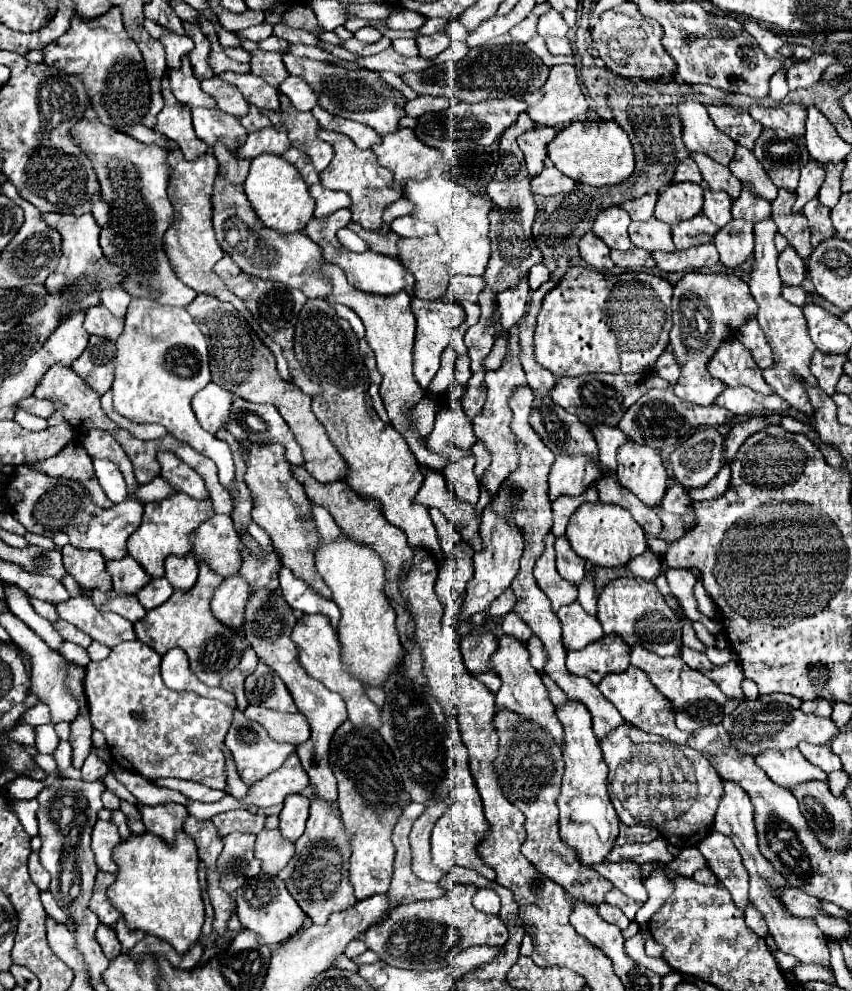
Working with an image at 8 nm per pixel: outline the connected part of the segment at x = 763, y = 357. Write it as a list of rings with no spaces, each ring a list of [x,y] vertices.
[[[751,315],[751,317],[739,327],[737,339],[739,339],[745,347],[749,347],[749,351],[753,353],[753,357],[755,357],[755,361],[757,361],[757,365],[759,365],[761,369],[771,369],[771,367],[775,367],[773,349],[771,349],[771,345],[767,343],[765,333],[763,333],[763,329],[761,329],[759,323],[757,323],[757,317]]]

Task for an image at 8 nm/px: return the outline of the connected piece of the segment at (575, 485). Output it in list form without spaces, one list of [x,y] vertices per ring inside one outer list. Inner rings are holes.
[[[557,455],[549,473],[549,497],[551,501],[561,495],[579,495],[585,487],[599,479],[599,463],[589,455]]]

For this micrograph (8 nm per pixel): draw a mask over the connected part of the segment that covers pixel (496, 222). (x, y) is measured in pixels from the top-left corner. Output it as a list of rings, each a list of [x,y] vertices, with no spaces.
[[[527,113],[519,115],[517,121],[501,135],[501,145],[499,145],[499,153],[501,153],[501,159],[499,159],[499,165],[497,165],[497,173],[493,177],[493,181],[489,183],[487,187],[487,195],[491,199],[491,203],[495,205],[497,211],[491,211],[489,213],[489,239],[491,239],[491,259],[489,259],[489,265],[487,265],[487,271],[485,271],[485,289],[481,291],[479,295],[479,305],[481,305],[481,319],[477,325],[469,327],[469,331],[465,333],[465,345],[469,347],[469,357],[471,357],[471,371],[473,371],[473,377],[469,379],[467,383],[467,393],[463,397],[463,409],[465,409],[465,415],[469,419],[477,417],[485,405],[485,397],[487,397],[487,391],[485,391],[485,367],[483,367],[483,359],[489,355],[491,347],[493,347],[493,341],[495,341],[495,335],[497,335],[497,327],[495,327],[495,295],[499,291],[505,291],[509,287],[515,287],[527,273],[533,265],[541,263],[543,261],[543,253],[541,249],[535,245],[533,241],[533,235],[531,235],[531,227],[533,227],[533,219],[535,219],[535,213],[537,213],[537,205],[535,205],[535,199],[533,199],[533,193],[531,193],[531,179],[529,179],[529,173],[527,173],[527,167],[525,167],[525,159],[523,159],[523,153],[521,149],[517,147],[515,139],[525,131],[525,129],[533,129],[535,123],[529,119]]]

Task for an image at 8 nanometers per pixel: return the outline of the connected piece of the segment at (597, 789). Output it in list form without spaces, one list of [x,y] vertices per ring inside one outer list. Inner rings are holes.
[[[567,701],[565,707],[557,709],[557,719],[565,729],[565,773],[561,783],[561,795],[557,799],[559,835],[567,847],[575,849],[577,859],[583,865],[593,867],[605,861],[619,835],[619,817],[611,807],[607,795],[607,763],[603,761],[599,741],[591,729],[591,715],[583,703]]]

